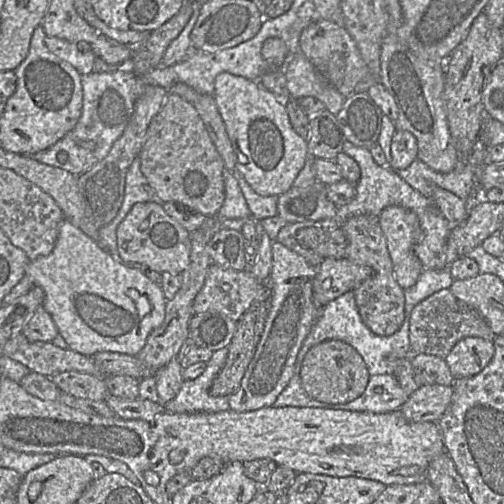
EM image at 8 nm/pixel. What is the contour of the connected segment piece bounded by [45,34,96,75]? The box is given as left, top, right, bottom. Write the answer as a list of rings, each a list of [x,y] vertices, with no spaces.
[[[45,34],[45,45],[52,54],[71,64],[81,75],[93,71],[96,56],[88,43],[72,43]]]

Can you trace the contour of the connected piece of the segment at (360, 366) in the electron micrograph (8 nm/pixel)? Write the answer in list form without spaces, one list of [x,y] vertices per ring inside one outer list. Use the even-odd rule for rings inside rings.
[[[326,340],[308,350],[300,368],[300,379],[307,394],[327,404],[345,404],[365,391],[370,374],[362,356],[340,340]]]

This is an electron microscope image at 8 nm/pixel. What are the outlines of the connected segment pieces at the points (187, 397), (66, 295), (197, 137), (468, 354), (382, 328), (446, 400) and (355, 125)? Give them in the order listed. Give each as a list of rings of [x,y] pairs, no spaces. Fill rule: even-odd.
[[[228,346],[213,352],[205,371],[193,380],[184,380],[177,395],[164,405],[171,413],[215,413],[229,409],[229,396],[211,396],[210,389],[215,377],[223,368]]]
[[[67,219],[59,227],[52,251],[29,261],[26,274],[34,285],[43,289],[43,307],[51,315],[68,348],[85,356],[105,351],[137,356],[145,346],[149,334],[165,319],[167,300],[161,286],[148,279],[139,269],[116,262],[95,240]]]
[[[168,91],[162,107],[149,124],[139,158],[141,172],[163,202],[181,204],[188,212],[197,212],[206,217],[217,216],[225,199],[224,162],[197,110],[188,101]]]
[[[466,337],[444,359],[454,379],[463,379],[480,373],[493,357],[493,342],[479,337]]]
[[[357,215],[348,218],[340,227],[347,238],[344,258],[373,270],[370,278],[353,290],[359,314],[366,326],[375,334],[390,336],[397,332],[405,319],[404,289],[397,283],[387,242],[379,224],[379,217]]]
[[[423,385],[409,396],[400,410],[413,422],[438,422],[448,410],[452,397],[452,386]]]
[[[354,92],[346,97],[336,118],[346,140],[370,149],[378,142],[383,115],[367,92]]]

